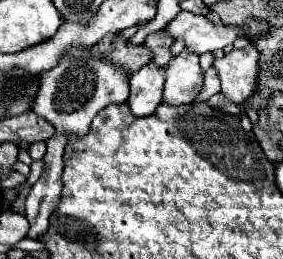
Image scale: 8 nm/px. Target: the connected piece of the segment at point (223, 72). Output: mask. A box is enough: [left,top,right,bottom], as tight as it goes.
[213,44,259,104]

